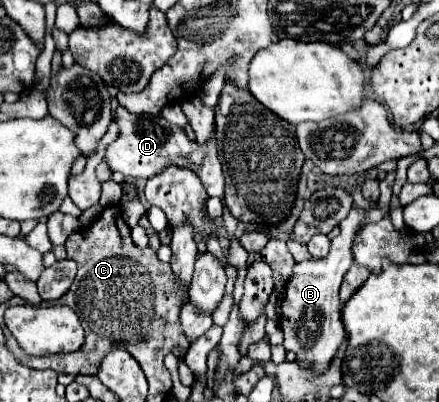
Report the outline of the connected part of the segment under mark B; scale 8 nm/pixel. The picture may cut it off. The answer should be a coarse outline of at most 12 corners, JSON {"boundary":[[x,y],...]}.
{"boundary":[[353,208],[321,260],[293,268],[281,302],[285,350],[315,372],[345,328],[339,288],[365,220]]}

